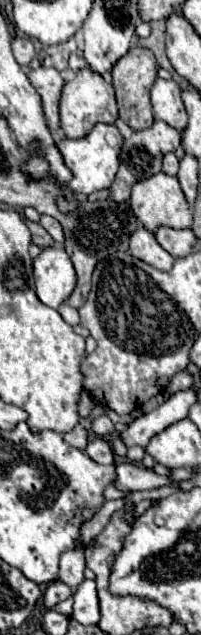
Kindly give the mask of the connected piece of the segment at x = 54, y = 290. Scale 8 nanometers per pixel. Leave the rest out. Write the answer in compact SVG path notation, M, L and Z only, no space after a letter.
M62 246L44 248L34 258L36 296L50 308L58 308L70 298L76 286L74 266Z

